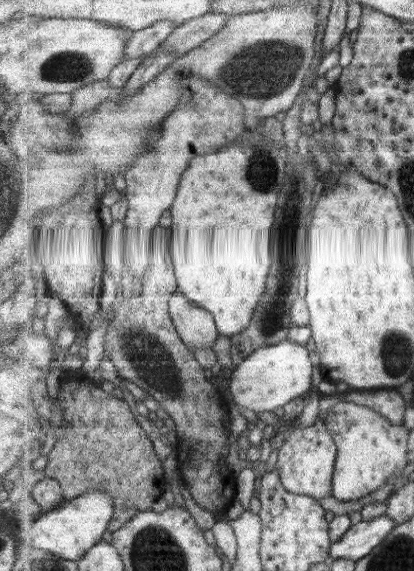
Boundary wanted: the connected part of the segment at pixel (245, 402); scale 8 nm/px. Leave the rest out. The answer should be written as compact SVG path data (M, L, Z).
M290 338L281 344L256 350L243 364L236 366L231 383L235 403L251 411L277 410L295 398L305 397L315 388L315 360L309 346Z

